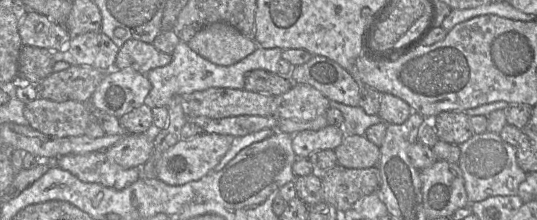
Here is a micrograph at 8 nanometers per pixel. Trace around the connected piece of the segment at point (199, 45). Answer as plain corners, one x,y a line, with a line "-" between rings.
225,22
212,23
202,28
189,40
188,45
203,58
221,66
239,62
258,47
255,41

